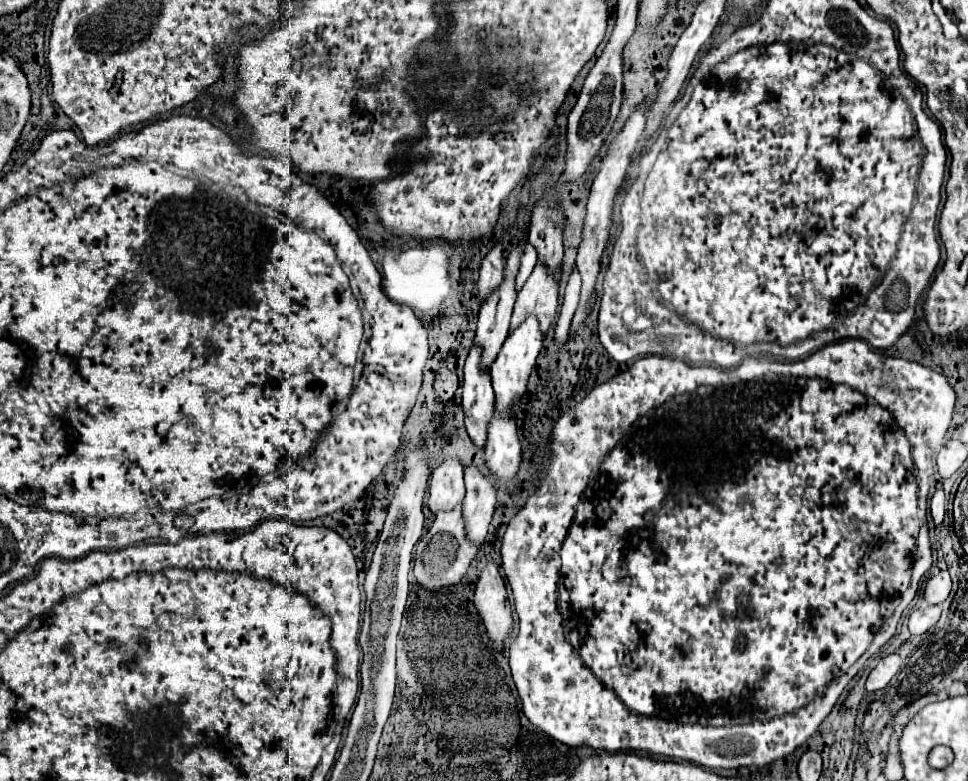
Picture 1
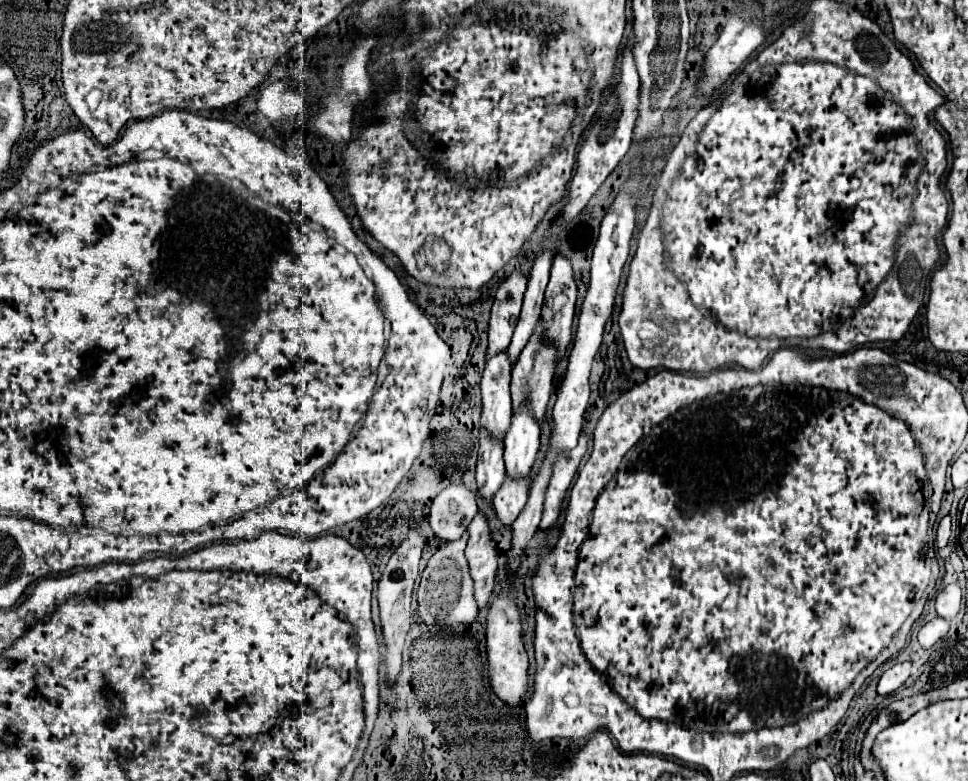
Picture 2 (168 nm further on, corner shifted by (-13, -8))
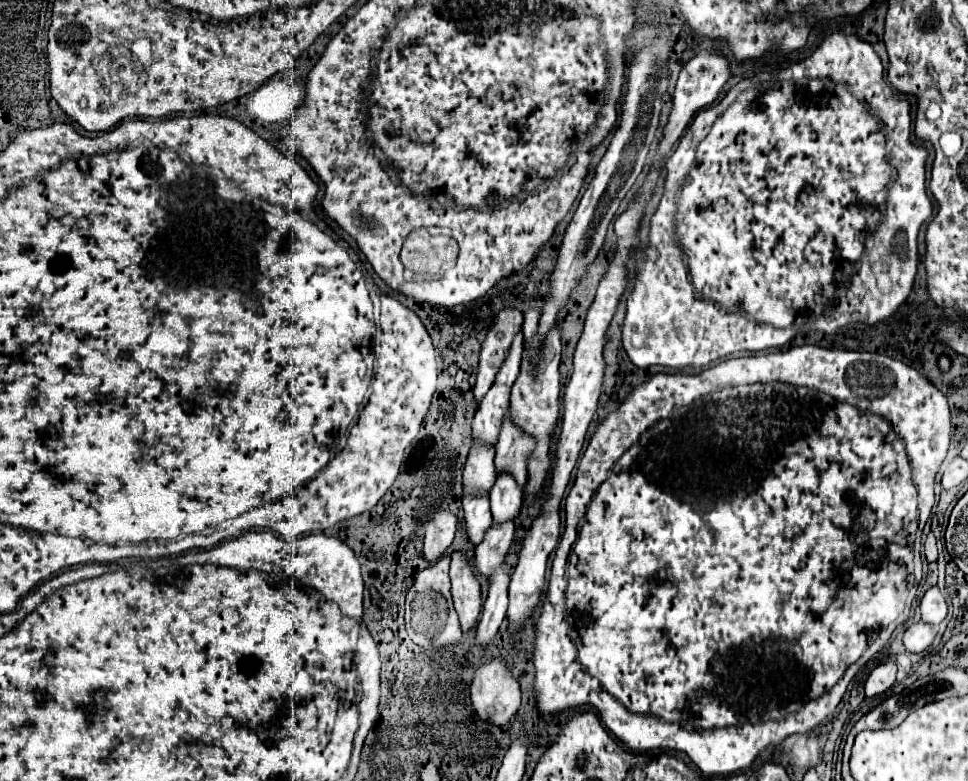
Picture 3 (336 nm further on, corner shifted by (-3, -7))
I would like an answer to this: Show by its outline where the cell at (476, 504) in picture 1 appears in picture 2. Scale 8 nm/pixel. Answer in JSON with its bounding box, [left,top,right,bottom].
[466,510,498,608]

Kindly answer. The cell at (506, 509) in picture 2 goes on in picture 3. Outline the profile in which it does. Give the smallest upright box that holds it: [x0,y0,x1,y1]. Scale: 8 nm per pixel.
[474,523,514,579]

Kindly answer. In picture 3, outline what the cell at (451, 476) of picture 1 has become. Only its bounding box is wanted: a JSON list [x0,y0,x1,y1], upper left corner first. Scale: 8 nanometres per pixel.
[424,509,456,563]

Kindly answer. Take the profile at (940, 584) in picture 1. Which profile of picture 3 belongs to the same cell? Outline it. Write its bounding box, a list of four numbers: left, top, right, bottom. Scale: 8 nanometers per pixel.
[920,587,948,625]

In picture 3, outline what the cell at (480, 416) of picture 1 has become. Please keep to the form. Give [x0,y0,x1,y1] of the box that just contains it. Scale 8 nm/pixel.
[462,497,492,547]

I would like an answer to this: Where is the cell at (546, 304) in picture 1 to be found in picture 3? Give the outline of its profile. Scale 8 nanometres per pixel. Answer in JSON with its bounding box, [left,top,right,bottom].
[494,413,532,487]

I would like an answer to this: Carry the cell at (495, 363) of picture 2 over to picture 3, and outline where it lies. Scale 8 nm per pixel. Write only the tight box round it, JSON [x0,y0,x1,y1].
[462,445,496,495]

